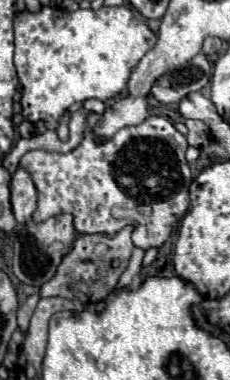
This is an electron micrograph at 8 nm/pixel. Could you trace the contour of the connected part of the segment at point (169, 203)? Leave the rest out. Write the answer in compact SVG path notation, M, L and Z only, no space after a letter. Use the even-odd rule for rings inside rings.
M100 113L86 117L84 139L74 151L28 151L20 159L20 165L32 175L38 191L38 207L32 221L40 223L54 215L70 213L78 233L104 231L108 235L134 225L132 241L136 247L162 247L174 223L190 207L188 189L192 173L186 163L188 141L166 117L158 115L148 117L140 125L124 127L110 139L98 141L92 131L100 117Z

